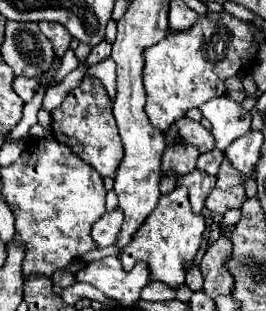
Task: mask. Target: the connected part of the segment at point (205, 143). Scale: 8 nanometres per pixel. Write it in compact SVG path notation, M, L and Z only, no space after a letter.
M181 118L173 124L173 128L167 132L165 142L173 144L177 138L183 140L183 144L187 146L195 146L199 152L211 152L213 150L213 134L211 130L203 128L201 122L189 120L189 118Z

